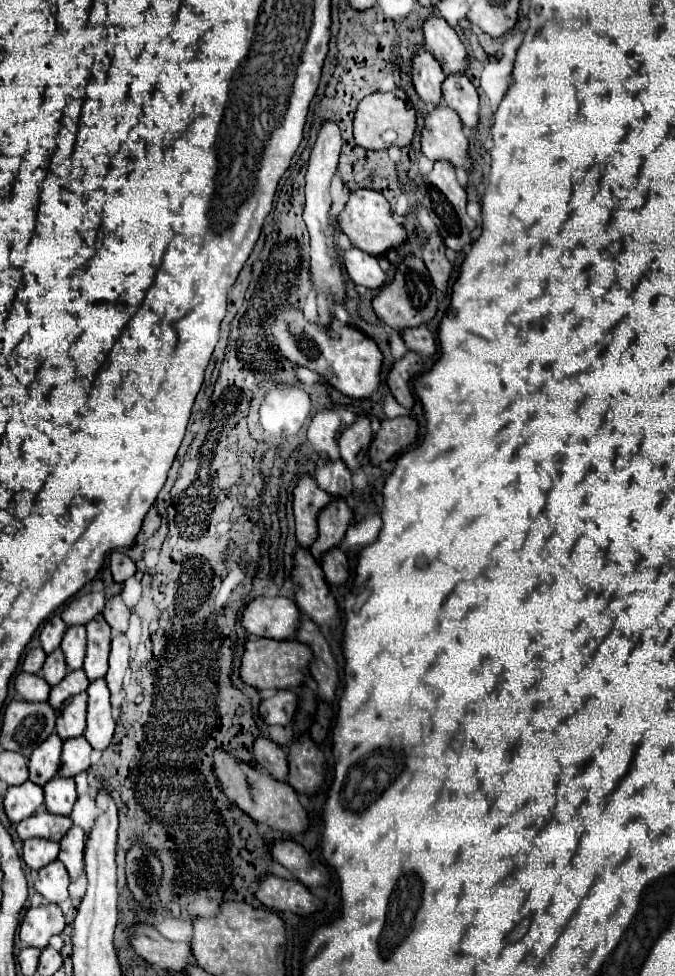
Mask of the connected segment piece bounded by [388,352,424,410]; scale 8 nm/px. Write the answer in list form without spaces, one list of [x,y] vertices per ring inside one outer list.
[[[408,352],[402,360],[394,362],[388,374],[388,386],[392,394],[398,400],[398,404],[404,406],[406,410],[414,408],[414,396],[410,390],[410,382],[412,378],[422,374],[422,368],[424,368],[424,360],[416,352]]]

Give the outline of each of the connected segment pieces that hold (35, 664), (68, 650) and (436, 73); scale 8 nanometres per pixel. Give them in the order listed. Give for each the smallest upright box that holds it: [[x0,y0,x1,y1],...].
[[22,648,46,674],[60,626,86,670],[412,48,446,106]]

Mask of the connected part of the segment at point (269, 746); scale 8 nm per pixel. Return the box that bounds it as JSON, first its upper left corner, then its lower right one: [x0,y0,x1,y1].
[254,738,288,780]

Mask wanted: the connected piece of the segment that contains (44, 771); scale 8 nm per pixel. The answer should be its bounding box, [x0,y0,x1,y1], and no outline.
[28,734,62,786]

